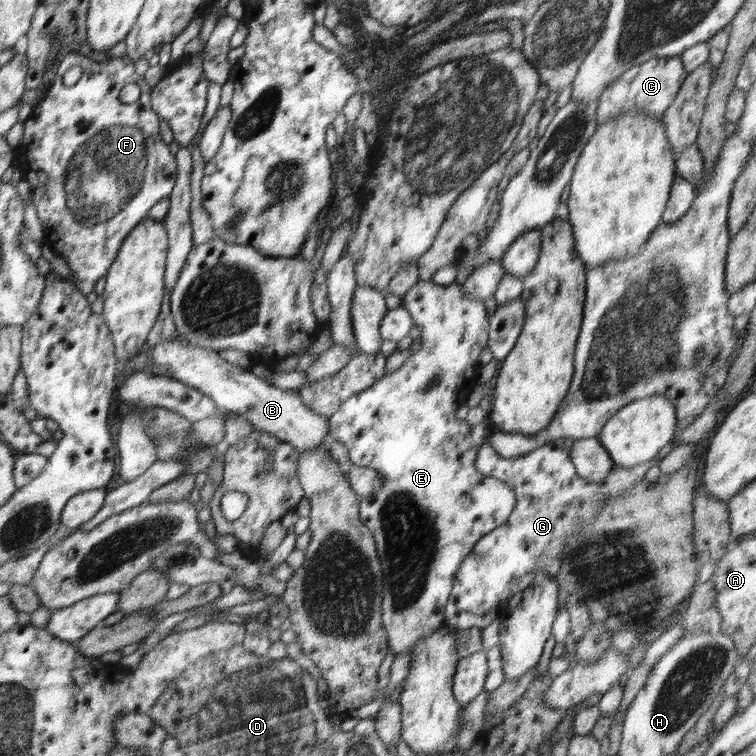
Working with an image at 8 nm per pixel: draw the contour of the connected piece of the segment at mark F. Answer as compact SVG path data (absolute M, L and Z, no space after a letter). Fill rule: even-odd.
M78 51L67 53L58 64L56 77L44 99L33 106L24 121L24 138L14 149L14 165L30 185L45 243L56 256L67 261L74 273L71 282L84 296L92 293L96 282L105 277L132 228L147 218L148 211L156 202L169 196L178 176L175 156L161 138L161 118L151 107L153 88L143 76L136 74L134 63L126 55L108 62L96 62ZM73 66L84 69L82 78L73 86L66 86L62 82L63 76ZM132 82L140 86L140 98L130 104L122 103L118 94Z

